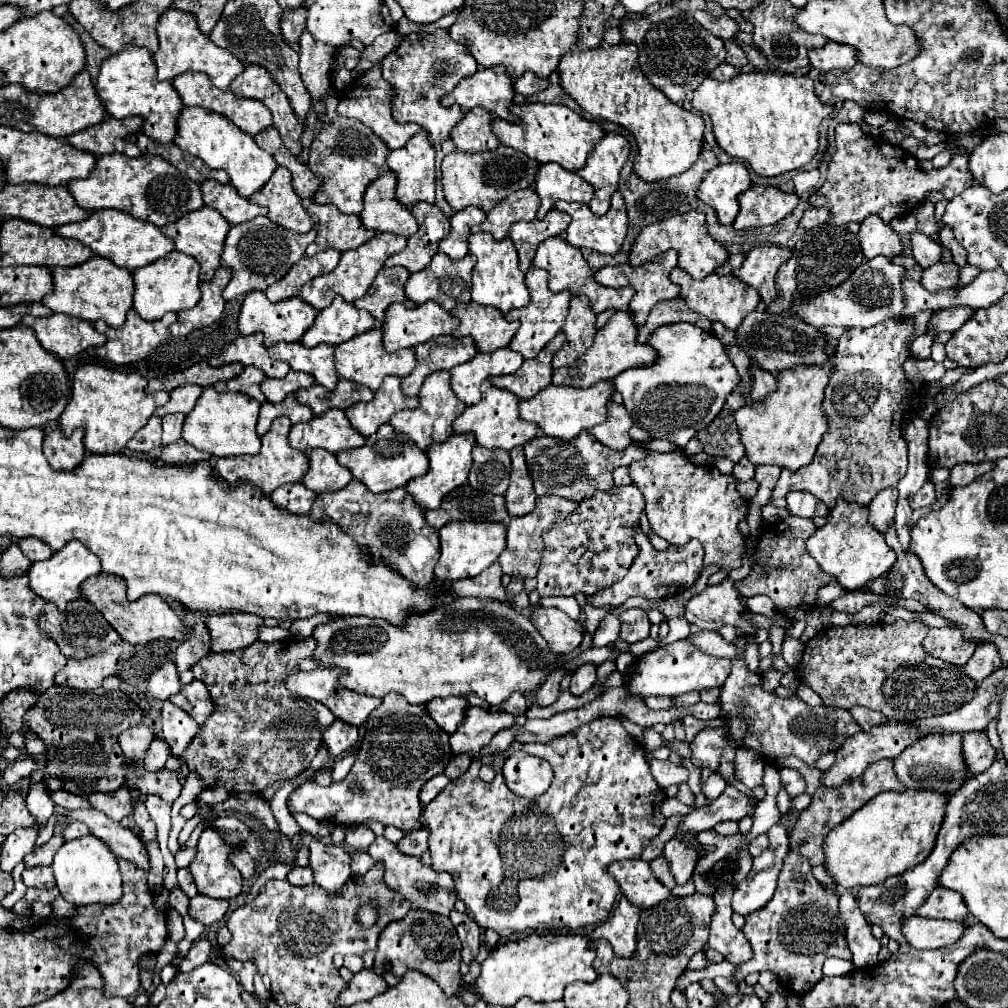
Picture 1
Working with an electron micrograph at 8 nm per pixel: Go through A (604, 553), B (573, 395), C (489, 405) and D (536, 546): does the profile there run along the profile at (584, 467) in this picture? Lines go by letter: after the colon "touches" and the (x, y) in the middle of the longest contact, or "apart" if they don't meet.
A: touches (594, 493)
B: touches (562, 439)
C: touches (530, 439)
D: touches (559, 496)

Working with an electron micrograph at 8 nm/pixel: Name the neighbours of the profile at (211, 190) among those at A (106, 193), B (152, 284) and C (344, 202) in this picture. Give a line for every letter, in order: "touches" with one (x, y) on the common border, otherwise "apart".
A: touches (201, 194)
B: apart
C: apart

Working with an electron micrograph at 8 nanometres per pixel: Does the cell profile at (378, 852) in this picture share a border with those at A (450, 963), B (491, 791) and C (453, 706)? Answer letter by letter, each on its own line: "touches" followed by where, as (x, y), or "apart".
A: touches (430, 911)
B: touches (450, 876)
C: apart

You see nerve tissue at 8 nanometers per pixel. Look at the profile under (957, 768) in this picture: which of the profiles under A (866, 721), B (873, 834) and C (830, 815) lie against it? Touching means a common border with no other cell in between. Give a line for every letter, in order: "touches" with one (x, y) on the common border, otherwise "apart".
A: apart
B: touches (929, 790)
C: touches (896, 776)

